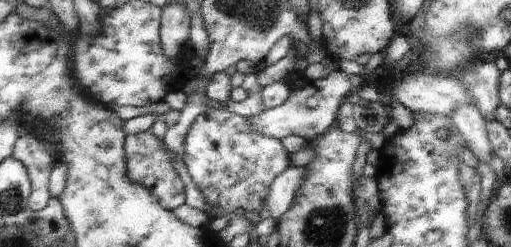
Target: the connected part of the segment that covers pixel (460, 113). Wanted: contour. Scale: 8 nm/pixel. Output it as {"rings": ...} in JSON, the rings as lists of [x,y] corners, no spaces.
{"rings":[[[465,104],[457,108],[455,112],[448,115],[461,133],[467,148],[471,150],[475,158],[481,162],[488,162],[491,156],[492,148],[486,129],[484,116],[479,109],[470,104]]]}

